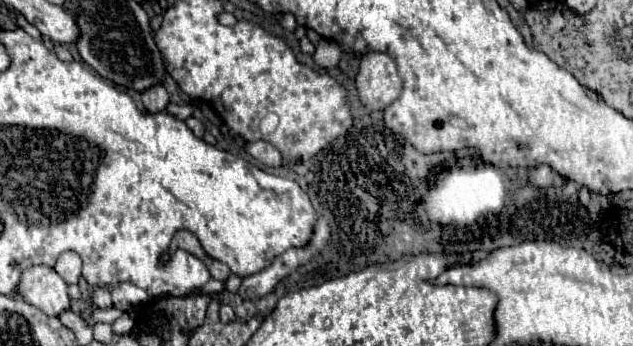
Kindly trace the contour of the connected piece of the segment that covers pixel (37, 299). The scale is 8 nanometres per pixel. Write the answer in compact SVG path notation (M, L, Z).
M46 265L24 269L18 283L18 293L26 303L42 309L48 317L56 317L70 307L66 281Z

